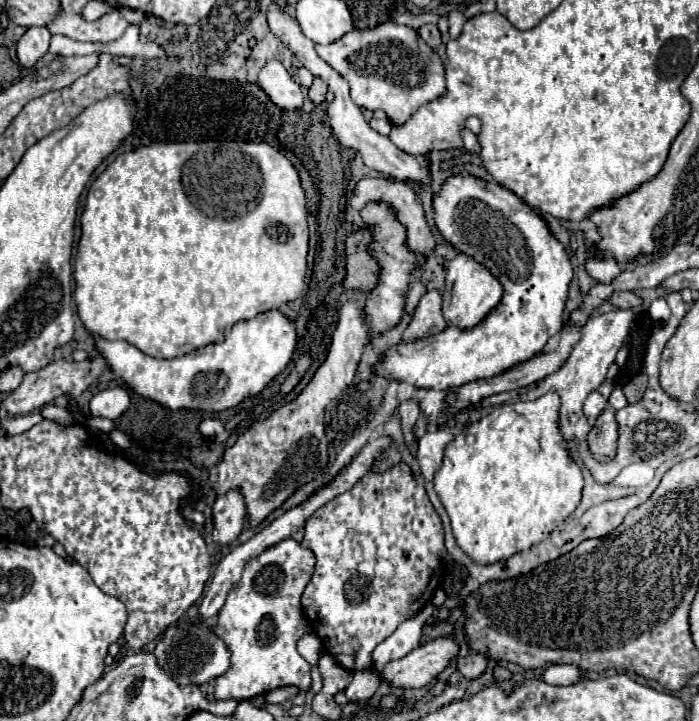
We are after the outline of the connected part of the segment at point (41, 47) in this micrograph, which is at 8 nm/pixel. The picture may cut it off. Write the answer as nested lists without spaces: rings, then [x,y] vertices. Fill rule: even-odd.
[[[30,27],[18,41],[18,61],[22,67],[32,69],[36,61],[48,52],[51,33],[46,27]]]

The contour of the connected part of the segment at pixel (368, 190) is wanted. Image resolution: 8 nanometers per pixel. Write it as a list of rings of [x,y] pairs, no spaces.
[[[378,177],[378,179],[364,179],[364,181],[360,181],[356,185],[356,189],[352,193],[352,199],[350,199],[350,205],[360,211],[368,203],[386,203],[388,207],[392,207],[396,211],[396,219],[402,219],[400,223],[404,223],[404,227],[406,227],[406,241],[404,241],[404,245],[418,259],[428,259],[434,253],[434,245],[436,245],[434,233],[432,233],[430,225],[426,223],[424,209],[422,209],[422,203],[420,203],[418,195],[414,193],[414,189],[408,183],[402,183],[402,181],[386,181],[382,177]]]

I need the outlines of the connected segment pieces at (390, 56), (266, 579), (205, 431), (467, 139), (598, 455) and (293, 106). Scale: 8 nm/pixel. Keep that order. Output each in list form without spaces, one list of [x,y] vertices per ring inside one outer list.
[[[382,23],[366,31],[350,31],[334,43],[316,45],[316,53],[332,69],[336,69],[352,87],[352,101],[368,111],[382,109],[392,125],[406,123],[424,103],[440,99],[446,91],[446,75],[442,59],[406,25]]]
[[[284,539],[280,547],[268,547],[268,551],[262,551],[256,559],[248,561],[248,567],[244,567],[244,575],[236,587],[228,593],[228,599],[224,607],[218,613],[218,625],[216,635],[224,641],[224,645],[230,651],[230,667],[224,675],[216,677],[214,685],[214,699],[216,701],[228,701],[234,699],[236,703],[254,699],[256,695],[266,695],[272,689],[294,685],[300,691],[310,689],[310,671],[312,667],[308,661],[296,651],[296,641],[308,627],[302,619],[302,607],[300,607],[300,595],[310,581],[310,575],[314,571],[314,553],[308,549],[302,549],[294,539]]]
[[[206,419],[206,421],[200,423],[200,433],[202,433],[204,437],[208,437],[208,439],[220,435],[222,431],[224,431],[224,425],[222,425],[218,419]]]
[[[464,129],[464,133],[462,133],[462,139],[464,139],[464,149],[466,151],[470,151],[470,153],[480,153],[480,143],[478,143],[478,137],[472,133],[472,131],[468,131],[468,129]]]
[[[606,409],[592,431],[588,433],[588,445],[596,461],[608,463],[616,455],[616,443],[618,443],[618,423],[612,409]]]
[[[268,61],[258,75],[258,85],[274,101],[276,107],[296,111],[304,103],[304,93],[280,61]]]

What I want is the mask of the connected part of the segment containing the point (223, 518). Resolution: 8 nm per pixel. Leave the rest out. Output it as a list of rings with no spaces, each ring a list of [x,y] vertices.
[[[232,489],[216,499],[214,503],[214,539],[218,543],[232,543],[248,517],[244,495],[240,489]]]

